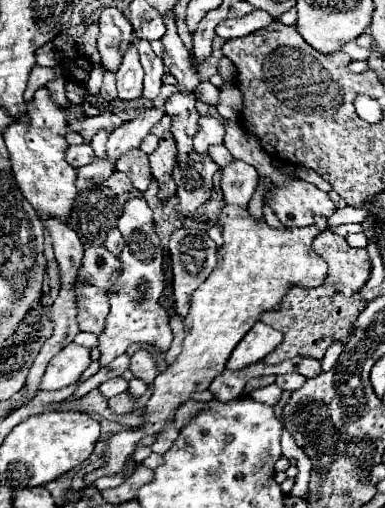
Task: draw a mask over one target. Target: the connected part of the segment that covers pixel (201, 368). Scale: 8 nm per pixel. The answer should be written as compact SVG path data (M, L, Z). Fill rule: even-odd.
M226 205L222 207L222 213L218 217L218 223L222 227L222 237L224 237L224 247L218 251L218 265L216 269L210 273L210 277L194 291L192 295L192 307L190 313L184 319L184 327L186 327L186 339L184 339L184 349L178 355L176 363L170 365L166 371L162 371L154 383L152 383L152 397L146 403L146 423L140 429L134 431L122 431L112 435L112 439L106 441L106 465L88 473L84 477L86 485L93 485L96 479L100 477L112 477L116 473L122 471L126 459L130 457L132 449L136 447L136 443L144 437L144 435L154 435L166 429L166 425L174 419L174 411L196 391L206 391L210 387L210 381L217 375L222 373L226 368L226 363L230 353L234 351L234 347L240 343L240 339L248 333L248 329L260 321L260 315L266 311L278 311L282 305L284 295L292 289L292 287L318 287L324 283L326 273L328 273L328 265L326 261L316 255L312 251L312 241L314 237L318 237L318 233L326 231L326 229L318 229L318 227L310 227L310 229L272 229L264 219L256 219L250 215L248 207L236 207L236 205Z

